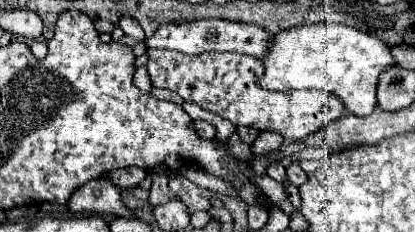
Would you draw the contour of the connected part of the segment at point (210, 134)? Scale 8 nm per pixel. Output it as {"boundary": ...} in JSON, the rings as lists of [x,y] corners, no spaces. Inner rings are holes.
{"boundary":[[[194,122],[194,130],[200,138],[206,138],[206,140],[212,140],[216,136],[216,128],[208,122]]]}

